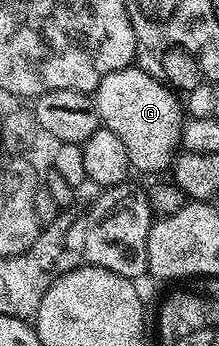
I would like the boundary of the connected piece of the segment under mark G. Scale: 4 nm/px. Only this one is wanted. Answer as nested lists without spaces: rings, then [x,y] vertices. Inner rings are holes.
[[[139,68],[110,72],[98,84],[94,101],[103,129],[115,132],[126,144],[133,171],[156,176],[159,170],[167,171],[176,161],[186,114],[180,111],[180,102],[175,97],[179,98],[171,86]]]

